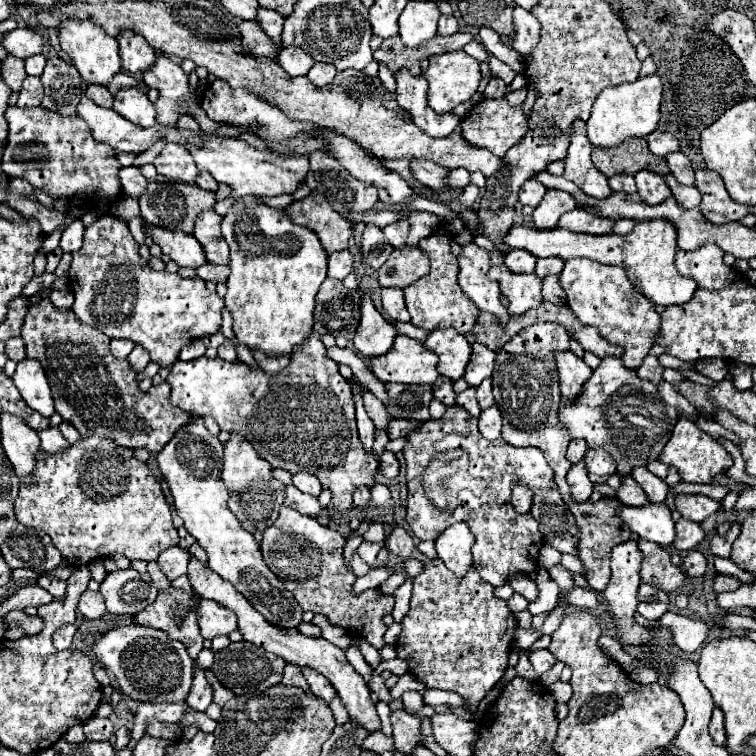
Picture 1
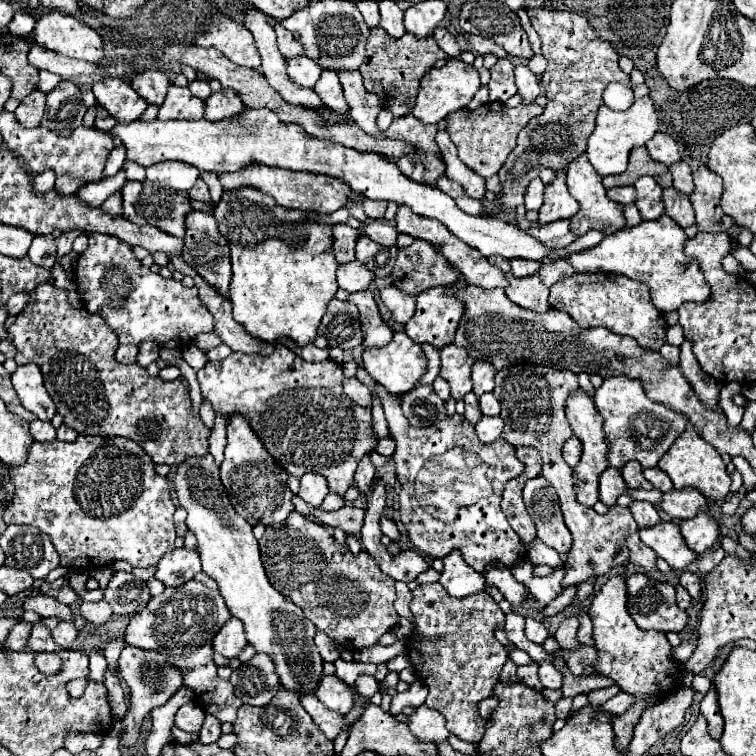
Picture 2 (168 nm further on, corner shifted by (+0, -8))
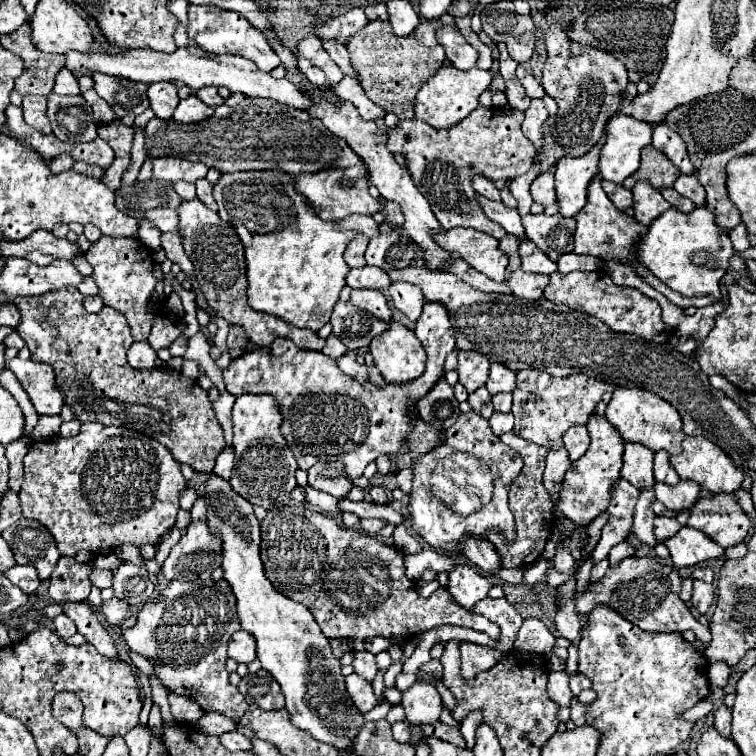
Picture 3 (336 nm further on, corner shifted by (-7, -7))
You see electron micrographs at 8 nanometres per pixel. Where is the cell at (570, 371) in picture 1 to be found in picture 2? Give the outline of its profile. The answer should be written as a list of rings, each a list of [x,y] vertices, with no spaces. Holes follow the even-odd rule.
[[[584,390],[576,392],[576,396],[570,396],[566,400],[566,416],[568,416],[568,422],[572,426],[574,436],[578,436],[582,446],[584,446],[580,462],[572,468],[574,494],[576,494],[576,500],[580,504],[594,506],[598,502],[598,478],[608,468],[608,438],[606,438],[604,428],[602,428],[602,416],[598,414],[592,398],[588,398]]]

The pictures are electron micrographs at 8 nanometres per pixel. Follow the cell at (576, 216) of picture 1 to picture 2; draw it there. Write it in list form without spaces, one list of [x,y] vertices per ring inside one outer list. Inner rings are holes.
[[[558,220],[552,224],[536,224],[536,226],[530,226],[526,232],[536,240],[540,240],[546,248],[564,248],[572,240],[576,240],[570,232],[568,220]]]

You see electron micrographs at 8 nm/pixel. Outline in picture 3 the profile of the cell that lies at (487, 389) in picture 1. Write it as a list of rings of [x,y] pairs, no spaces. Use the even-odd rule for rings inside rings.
[[[511,393],[493,395],[493,407],[495,407],[495,411],[509,413],[509,411],[511,411]]]

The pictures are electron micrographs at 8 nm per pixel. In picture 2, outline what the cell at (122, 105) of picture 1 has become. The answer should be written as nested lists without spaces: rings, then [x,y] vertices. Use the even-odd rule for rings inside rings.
[[[102,78],[92,84],[92,92],[96,102],[122,124],[138,120],[140,114],[148,108],[146,100],[120,78]]]

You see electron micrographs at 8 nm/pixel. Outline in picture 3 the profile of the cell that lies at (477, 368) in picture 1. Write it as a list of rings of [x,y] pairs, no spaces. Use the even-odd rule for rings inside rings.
[[[493,363],[485,387],[489,389],[491,395],[501,393],[501,391],[513,391],[515,389],[515,371],[503,367],[501,363]]]

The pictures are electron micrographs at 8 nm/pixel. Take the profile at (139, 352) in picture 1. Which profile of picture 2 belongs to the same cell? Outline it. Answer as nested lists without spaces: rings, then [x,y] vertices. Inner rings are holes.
[[[152,340],[140,344],[140,352],[138,352],[138,364],[140,366],[148,366],[150,362],[156,362],[158,360],[158,352],[160,352],[160,346]]]

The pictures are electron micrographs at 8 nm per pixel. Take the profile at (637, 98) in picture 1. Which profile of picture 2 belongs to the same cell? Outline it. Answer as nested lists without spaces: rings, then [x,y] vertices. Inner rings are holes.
[[[650,96],[636,100],[628,110],[622,110],[622,112],[602,106],[596,118],[596,130],[588,138],[586,156],[600,176],[622,174],[626,170],[630,150],[634,146],[644,146],[656,134],[656,130],[658,130],[658,114]]]

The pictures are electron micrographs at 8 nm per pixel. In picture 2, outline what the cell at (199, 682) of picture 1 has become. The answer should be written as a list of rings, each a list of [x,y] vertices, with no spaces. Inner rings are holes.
[[[206,716],[204,720],[204,728],[200,732],[200,742],[204,744],[210,744],[210,742],[216,742],[216,738],[222,736],[222,730],[220,730],[220,722],[212,716]]]

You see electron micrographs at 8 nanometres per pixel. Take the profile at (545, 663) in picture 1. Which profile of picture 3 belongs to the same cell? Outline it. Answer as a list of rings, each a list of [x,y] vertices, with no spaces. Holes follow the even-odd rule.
[[[551,671],[549,681],[547,681],[547,693],[561,707],[569,705],[571,697],[573,697],[573,693],[569,689],[569,675],[565,671]]]

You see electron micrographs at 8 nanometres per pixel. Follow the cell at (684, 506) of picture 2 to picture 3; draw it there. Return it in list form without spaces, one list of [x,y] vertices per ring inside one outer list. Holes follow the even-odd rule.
[[[681,481],[677,485],[665,485],[665,483],[655,483],[655,499],[661,501],[669,511],[681,511],[681,509],[691,509],[699,497],[699,483],[691,481]]]

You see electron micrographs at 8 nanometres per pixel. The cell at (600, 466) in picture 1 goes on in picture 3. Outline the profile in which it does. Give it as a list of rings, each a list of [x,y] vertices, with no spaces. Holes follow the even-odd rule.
[[[617,479],[611,489],[611,503],[609,503],[609,521],[601,531],[601,539],[595,547],[595,553],[591,555],[593,565],[599,561],[607,559],[609,551],[613,545],[621,543],[631,535],[631,525],[633,525],[633,511],[635,503],[639,499],[639,489],[633,487],[625,479]]]

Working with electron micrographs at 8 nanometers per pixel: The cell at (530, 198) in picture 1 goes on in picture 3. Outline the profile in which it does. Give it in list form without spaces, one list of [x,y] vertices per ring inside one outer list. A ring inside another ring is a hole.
[[[543,173],[531,183],[531,197],[535,203],[543,207],[555,203],[555,187],[553,187],[553,173]]]

